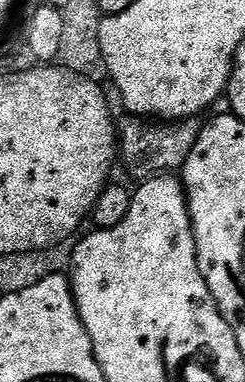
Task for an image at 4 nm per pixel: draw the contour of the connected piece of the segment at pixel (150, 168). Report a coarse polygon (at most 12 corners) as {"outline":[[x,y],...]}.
{"outline":[[117,121],[117,153],[138,179],[182,170],[201,125]]}

